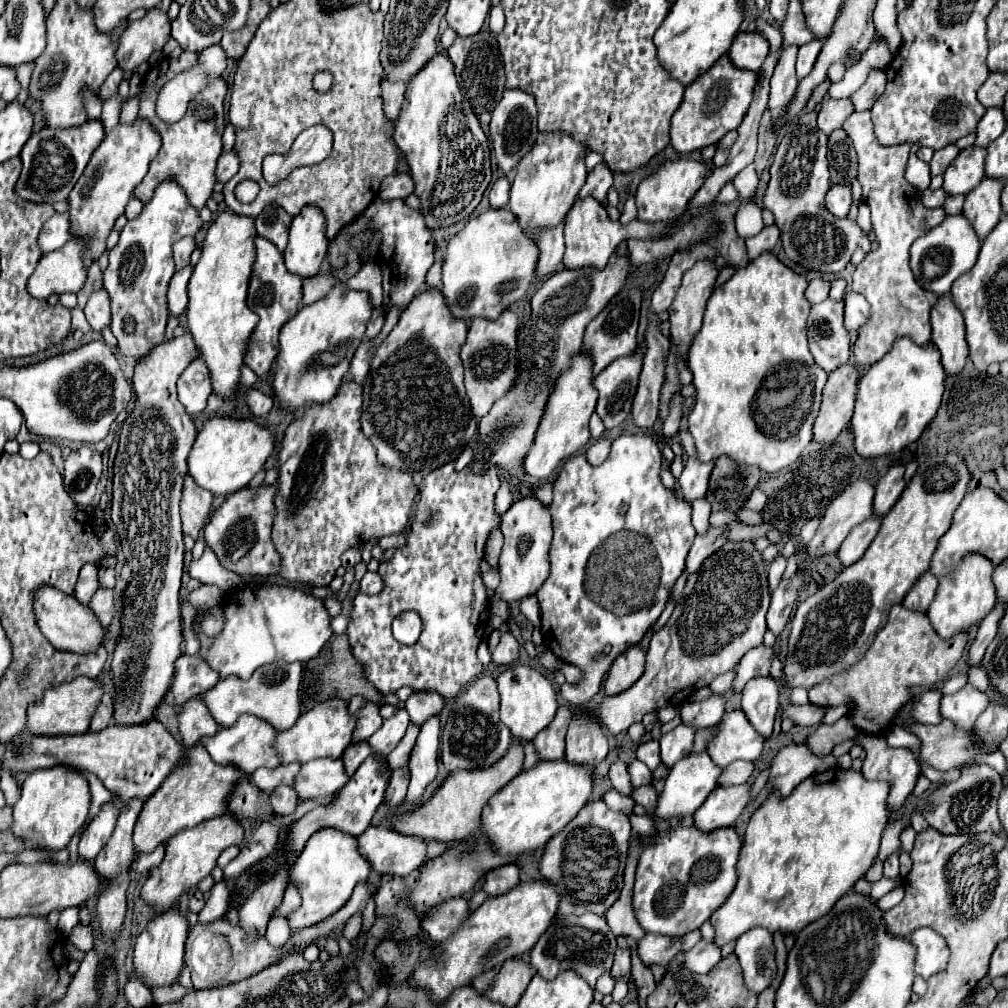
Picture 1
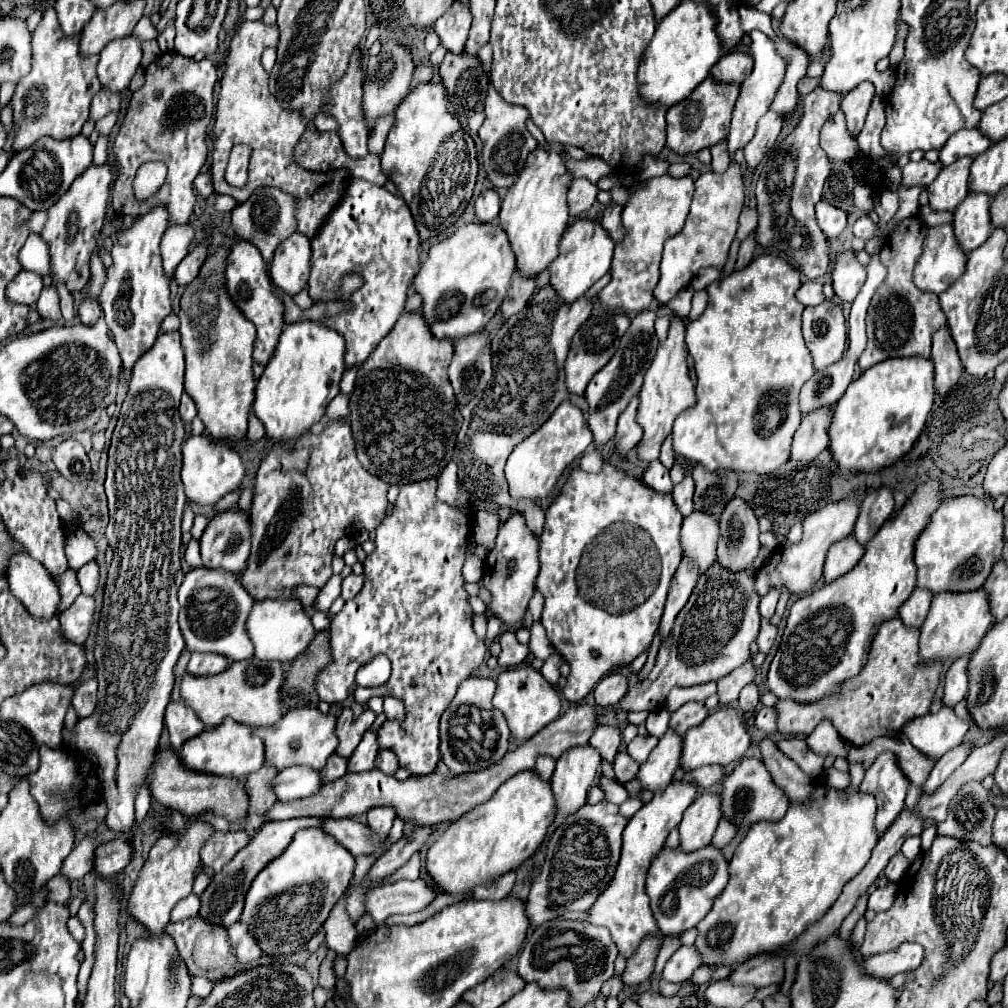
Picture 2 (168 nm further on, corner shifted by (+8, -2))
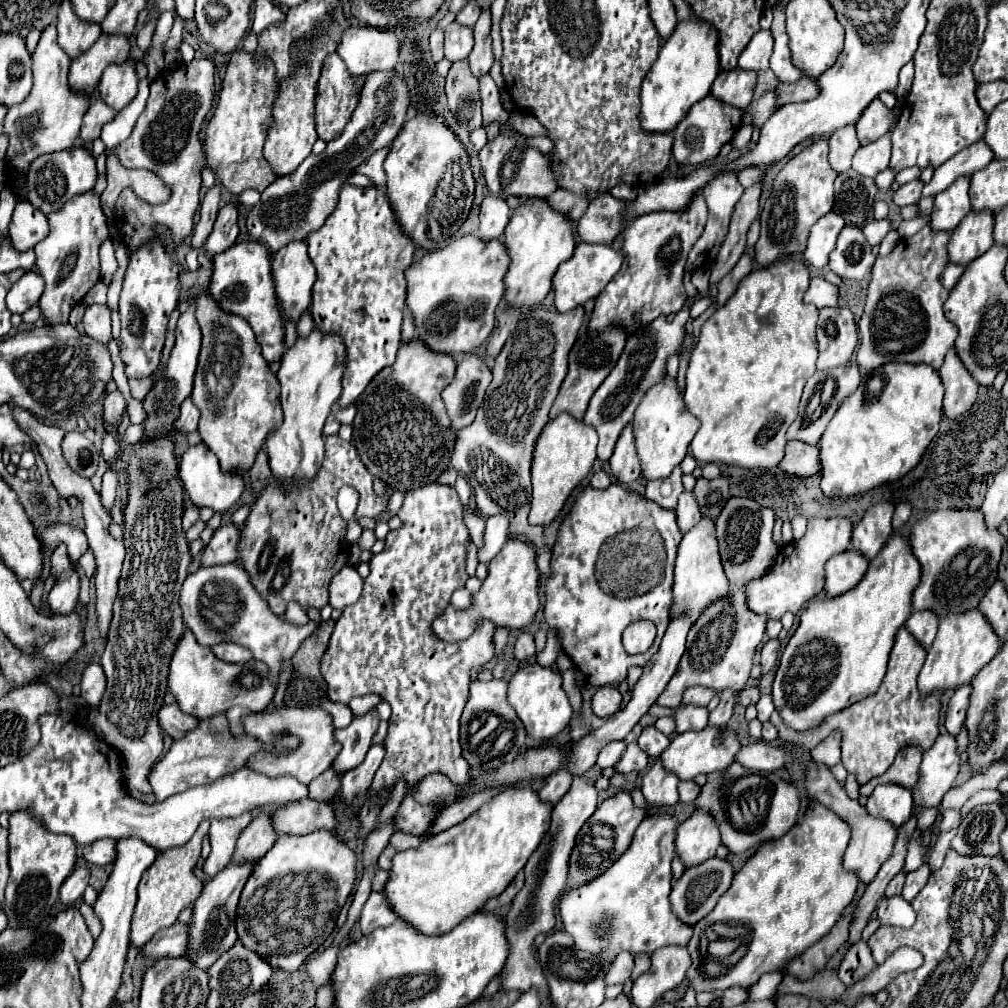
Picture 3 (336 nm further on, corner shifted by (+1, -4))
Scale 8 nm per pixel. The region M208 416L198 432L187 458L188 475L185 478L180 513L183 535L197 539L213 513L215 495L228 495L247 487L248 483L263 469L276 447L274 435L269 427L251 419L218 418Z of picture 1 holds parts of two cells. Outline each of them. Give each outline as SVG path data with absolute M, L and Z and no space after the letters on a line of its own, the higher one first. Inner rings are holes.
M208 416L198 432L187 458L188 475L198 487L213 495L228 495L247 487L248 483L263 469L276 447L274 435L269 427L251 419L218 418Z
M189 475L185 478L180 513L183 524L183 535L197 539L202 536L203 528L213 513L212 492L200 488Z

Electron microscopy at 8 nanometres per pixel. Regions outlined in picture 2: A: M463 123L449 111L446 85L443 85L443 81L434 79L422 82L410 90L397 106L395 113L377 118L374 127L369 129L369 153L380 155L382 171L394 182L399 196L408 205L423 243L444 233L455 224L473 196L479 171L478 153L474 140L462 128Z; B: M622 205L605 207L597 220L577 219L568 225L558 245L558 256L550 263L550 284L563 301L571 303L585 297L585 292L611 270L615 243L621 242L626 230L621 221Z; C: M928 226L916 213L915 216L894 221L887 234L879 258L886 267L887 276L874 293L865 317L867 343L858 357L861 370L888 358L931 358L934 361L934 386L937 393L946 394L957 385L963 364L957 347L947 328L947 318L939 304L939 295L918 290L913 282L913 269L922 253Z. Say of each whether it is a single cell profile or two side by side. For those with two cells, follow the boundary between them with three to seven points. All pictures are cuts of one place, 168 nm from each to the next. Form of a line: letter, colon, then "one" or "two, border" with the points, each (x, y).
A: two, border (393, 114), (393, 124), (385, 138), (381, 155)
B: two, border (598, 219), (606, 230), (615, 242)
C: two, border (946, 325), (942, 325), (930, 338), (931, 357)

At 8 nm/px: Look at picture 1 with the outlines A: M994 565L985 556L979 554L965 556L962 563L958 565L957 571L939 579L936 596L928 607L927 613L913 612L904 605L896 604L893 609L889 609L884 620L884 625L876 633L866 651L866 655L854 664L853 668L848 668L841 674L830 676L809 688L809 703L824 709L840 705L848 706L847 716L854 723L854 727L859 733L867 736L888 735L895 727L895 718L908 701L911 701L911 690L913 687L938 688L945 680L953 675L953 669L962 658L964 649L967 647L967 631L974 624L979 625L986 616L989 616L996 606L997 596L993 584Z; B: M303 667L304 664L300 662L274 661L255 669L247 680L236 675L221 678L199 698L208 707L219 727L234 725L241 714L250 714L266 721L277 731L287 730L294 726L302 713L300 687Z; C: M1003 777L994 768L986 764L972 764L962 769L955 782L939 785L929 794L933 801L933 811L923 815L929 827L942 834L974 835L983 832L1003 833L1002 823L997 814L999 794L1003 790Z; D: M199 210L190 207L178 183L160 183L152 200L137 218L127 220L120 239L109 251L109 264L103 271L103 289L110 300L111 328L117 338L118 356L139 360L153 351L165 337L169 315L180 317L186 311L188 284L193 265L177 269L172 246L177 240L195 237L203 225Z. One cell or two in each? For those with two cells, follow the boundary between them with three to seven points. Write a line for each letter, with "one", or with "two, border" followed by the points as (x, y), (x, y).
A: two, border (927, 613), (931, 627), (944, 639), (950, 639), (962, 631), (966, 632)
B: one
C: one
D: two, border (177, 269), (169, 280), (166, 292), (167, 308), (170, 314)

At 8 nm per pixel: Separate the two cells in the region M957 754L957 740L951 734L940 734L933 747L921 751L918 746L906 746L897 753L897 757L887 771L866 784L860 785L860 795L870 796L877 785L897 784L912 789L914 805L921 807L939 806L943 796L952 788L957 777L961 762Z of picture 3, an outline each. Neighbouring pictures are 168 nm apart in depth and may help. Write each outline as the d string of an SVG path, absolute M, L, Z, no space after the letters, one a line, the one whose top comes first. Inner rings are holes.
M940 734L933 747L923 751L918 782L912 788L914 805L939 806L958 775L960 759L956 737Z
M918 746L904 747L897 753L893 764L885 773L860 785L860 795L870 796L877 785L884 784L897 784L908 789L914 788L914 784L918 782L922 754L923 751Z

